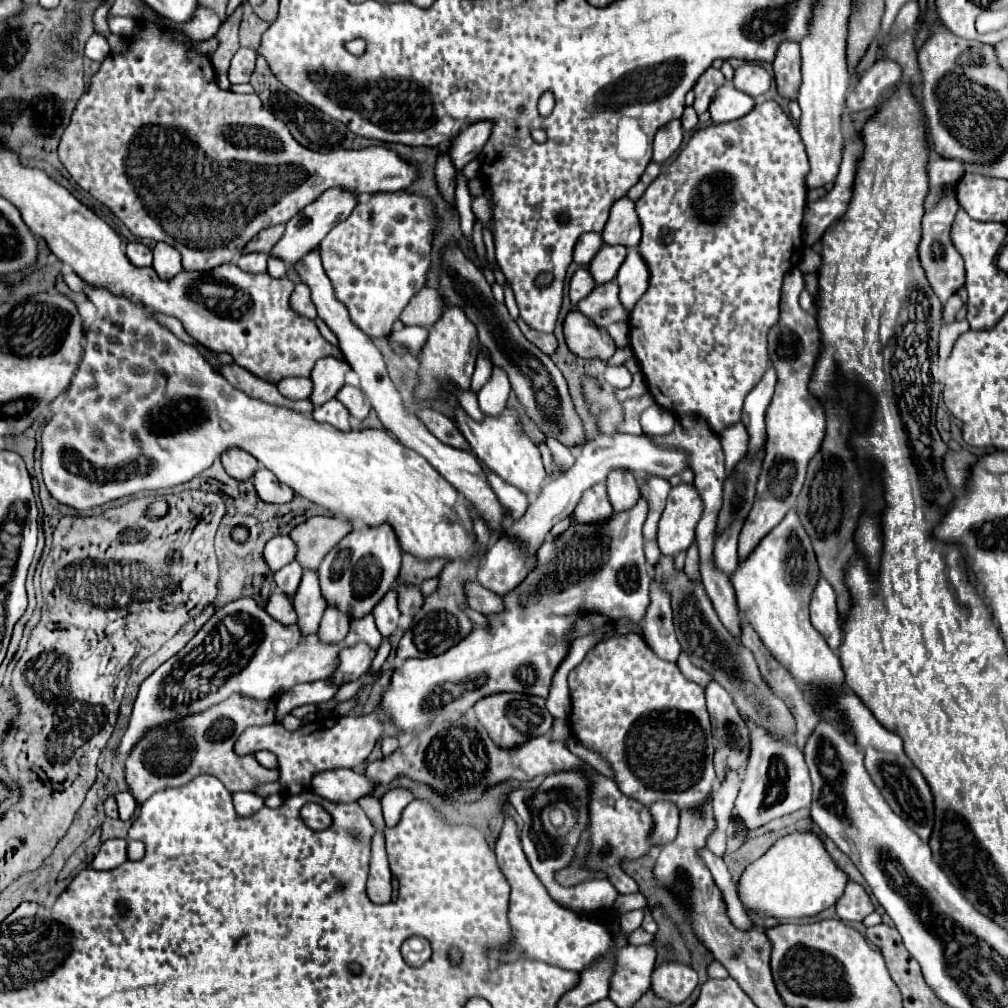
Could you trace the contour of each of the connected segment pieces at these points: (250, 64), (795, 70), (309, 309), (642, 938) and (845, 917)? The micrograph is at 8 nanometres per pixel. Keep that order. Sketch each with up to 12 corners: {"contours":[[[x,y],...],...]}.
{"contours":[[[240,47],[230,63],[232,85],[248,83],[256,53]],[[782,41],[772,61],[778,93],[798,95],[800,47]],[[298,283],[290,305],[296,313],[316,319],[306,283]],[[639,928],[627,936],[631,945],[650,944],[654,935]],[[848,881],[836,913],[862,921],[874,905],[862,885]]]}

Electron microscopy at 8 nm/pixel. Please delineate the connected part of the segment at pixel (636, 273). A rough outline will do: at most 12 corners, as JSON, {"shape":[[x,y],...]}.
{"shape":[[628,249],[616,281],[631,312],[650,285],[648,265]]}

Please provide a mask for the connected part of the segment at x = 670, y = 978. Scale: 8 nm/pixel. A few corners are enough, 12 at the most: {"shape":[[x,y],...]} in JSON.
{"shape":[[680,961],[652,973],[652,991],[672,1005],[684,1003],[698,973]]}

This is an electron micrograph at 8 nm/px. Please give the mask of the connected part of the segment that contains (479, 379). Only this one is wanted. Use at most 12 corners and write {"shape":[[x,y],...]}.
{"shape":[[480,351],[472,375],[476,393],[490,379],[492,363]]}

